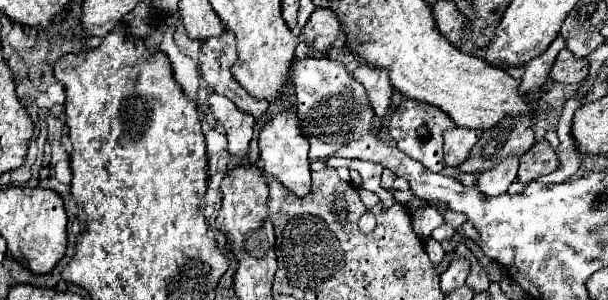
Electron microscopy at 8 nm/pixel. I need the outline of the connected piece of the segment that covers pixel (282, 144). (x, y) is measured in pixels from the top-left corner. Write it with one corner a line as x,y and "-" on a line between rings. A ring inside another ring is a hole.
283,110
275,116
269,116
259,134
259,148
261,148
263,170
267,174
277,176
281,184
287,186
291,192
295,192
297,196
305,196
311,190
311,170
309,170
309,158
307,158
309,142
303,136
301,120
297,116
299,114
295,110

